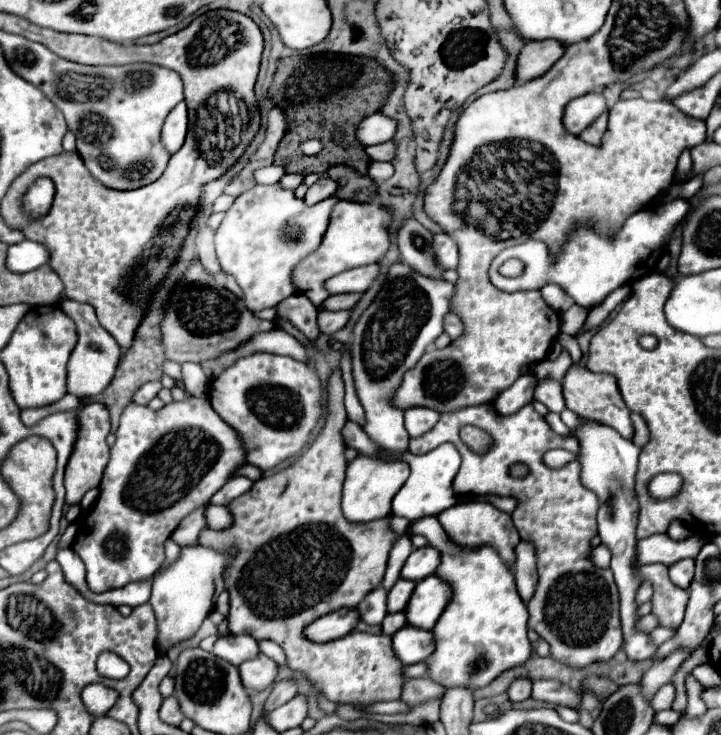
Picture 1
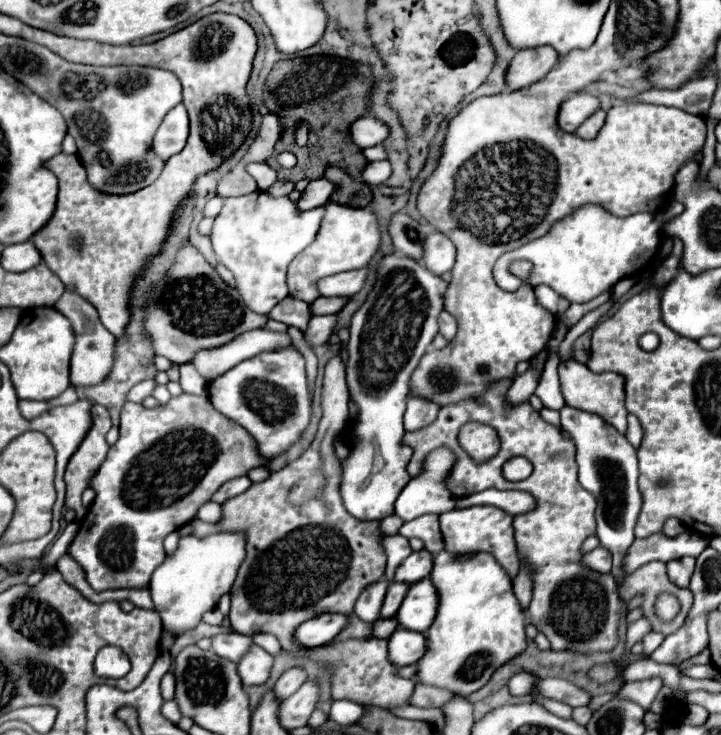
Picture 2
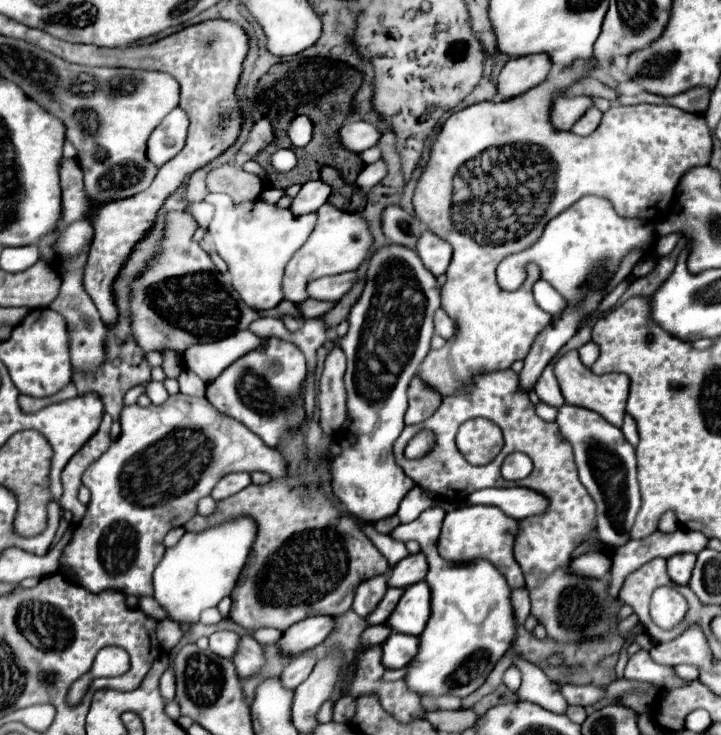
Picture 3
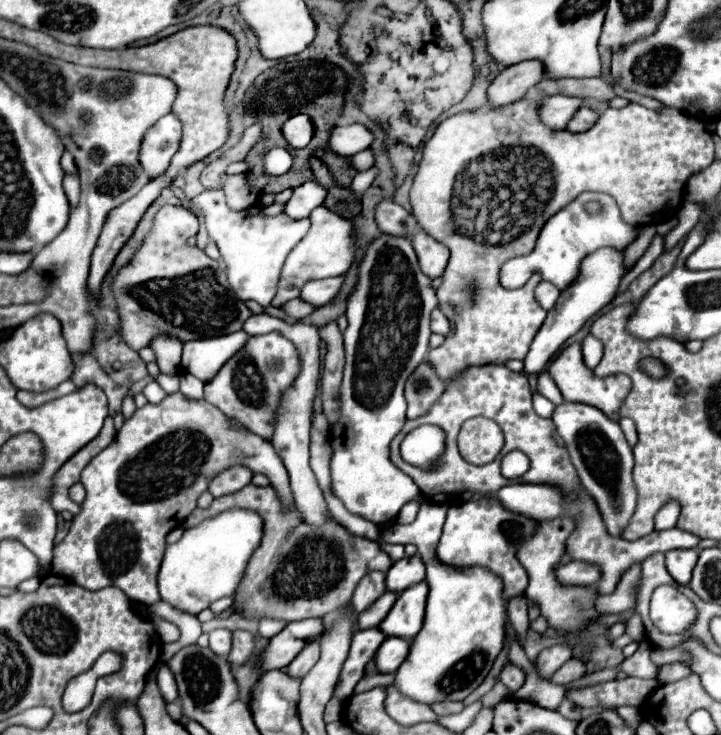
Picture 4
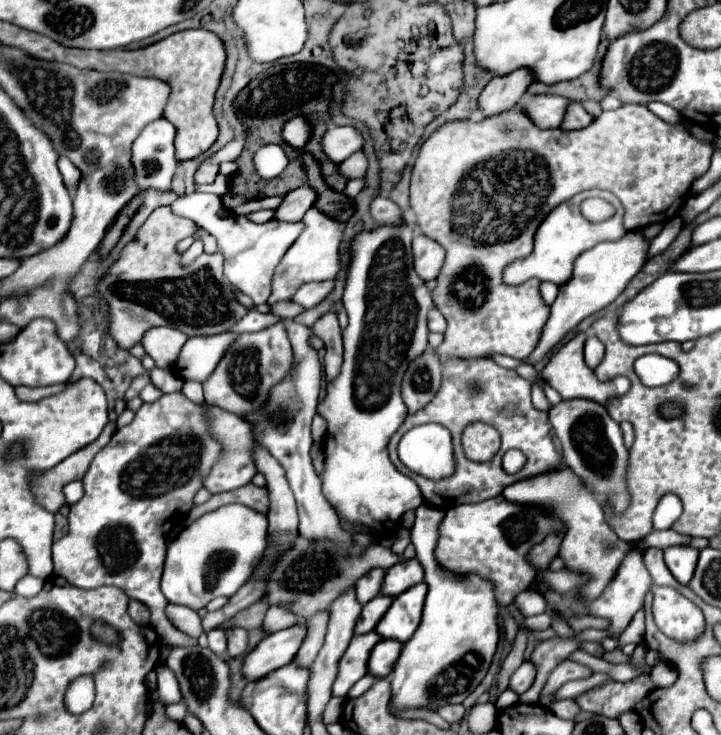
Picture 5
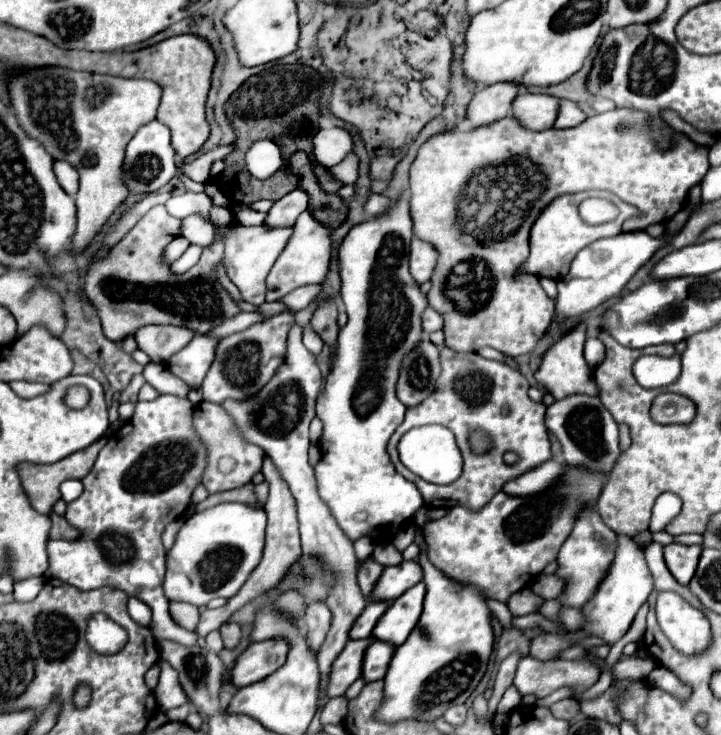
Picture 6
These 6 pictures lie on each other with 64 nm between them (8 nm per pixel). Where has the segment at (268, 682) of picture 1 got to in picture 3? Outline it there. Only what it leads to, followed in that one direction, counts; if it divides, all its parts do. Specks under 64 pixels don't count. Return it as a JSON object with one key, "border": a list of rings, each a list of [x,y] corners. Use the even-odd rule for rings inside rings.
{"border":[[[246,634],[240,640],[240,650],[232,658],[232,662],[236,664],[236,672],[240,678],[256,676],[256,674],[260,674],[260,670],[264,666],[264,650],[252,636]]]}

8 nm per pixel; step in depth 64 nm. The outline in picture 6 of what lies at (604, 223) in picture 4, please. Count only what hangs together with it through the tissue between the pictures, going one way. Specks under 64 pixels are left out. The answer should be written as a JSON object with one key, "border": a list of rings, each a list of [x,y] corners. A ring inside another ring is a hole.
{"border":[[[586,190],[586,192],[580,192],[580,194],[566,194],[566,196],[560,196],[556,198],[540,216],[538,220],[534,222],[532,226],[532,232],[530,232],[530,256],[528,260],[520,266],[520,270],[524,274],[532,274],[532,276],[540,276],[540,278],[552,278],[552,280],[558,280],[558,278],[564,278],[570,270],[570,262],[574,260],[574,256],[586,248],[588,244],[592,244],[594,240],[600,240],[600,238],[612,238],[616,234],[622,232],[622,222],[626,218],[634,216],[634,208],[624,204],[618,196],[610,194],[610,192],[604,192],[604,190]],[[586,198],[606,198],[610,202],[614,202],[618,208],[620,208],[620,214],[616,220],[612,222],[606,222],[602,226],[590,226],[586,222],[582,222],[582,218],[578,216],[578,204]]]}

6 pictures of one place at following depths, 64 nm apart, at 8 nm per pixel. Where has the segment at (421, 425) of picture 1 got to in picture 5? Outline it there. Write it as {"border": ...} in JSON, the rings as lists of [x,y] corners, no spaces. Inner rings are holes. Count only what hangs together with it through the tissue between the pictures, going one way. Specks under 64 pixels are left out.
{"border":[[[424,352],[420,358],[410,362],[408,372],[402,380],[402,398],[408,412],[414,414],[424,408],[440,390],[442,384],[442,364],[432,352]]]}

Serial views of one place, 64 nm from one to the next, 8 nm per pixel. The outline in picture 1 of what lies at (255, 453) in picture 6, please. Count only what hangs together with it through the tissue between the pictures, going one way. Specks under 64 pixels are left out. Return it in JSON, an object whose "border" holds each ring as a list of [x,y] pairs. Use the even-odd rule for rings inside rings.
{"border":[[[236,476],[230,478],[214,496],[212,496],[212,504],[220,504],[220,506],[228,506],[236,496],[242,496],[244,492],[248,492],[248,488],[252,488],[252,480],[244,478],[244,476]]]}

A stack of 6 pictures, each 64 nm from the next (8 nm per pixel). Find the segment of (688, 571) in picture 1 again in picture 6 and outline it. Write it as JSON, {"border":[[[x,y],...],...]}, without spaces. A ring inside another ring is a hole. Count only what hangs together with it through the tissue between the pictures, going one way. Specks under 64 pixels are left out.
{"border":[[[668,544],[664,546],[664,560],[672,576],[680,584],[688,584],[696,572],[698,558],[700,558],[702,548],[700,546],[684,546],[684,544]]]}

